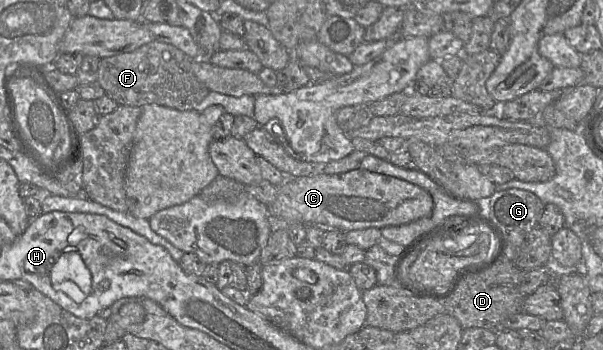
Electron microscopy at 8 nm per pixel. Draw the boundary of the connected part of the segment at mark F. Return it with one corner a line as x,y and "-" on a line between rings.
154,40
132,52
100,59
97,81
118,105
157,104
179,111
194,110
210,90
194,75
193,60
177,47

